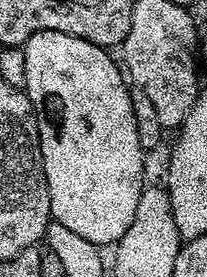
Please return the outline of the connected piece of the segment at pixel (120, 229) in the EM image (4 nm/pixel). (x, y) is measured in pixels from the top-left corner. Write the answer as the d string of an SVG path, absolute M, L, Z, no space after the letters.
M55 30L31 34L23 51L27 62L27 82L23 91L37 115L41 161L51 202L49 215L56 223L67 226L67 230L79 234L79 238L87 238L87 242L98 246L116 245L135 219L147 158L139 144L126 73L118 61L116 64L109 57L112 55L106 49Z

